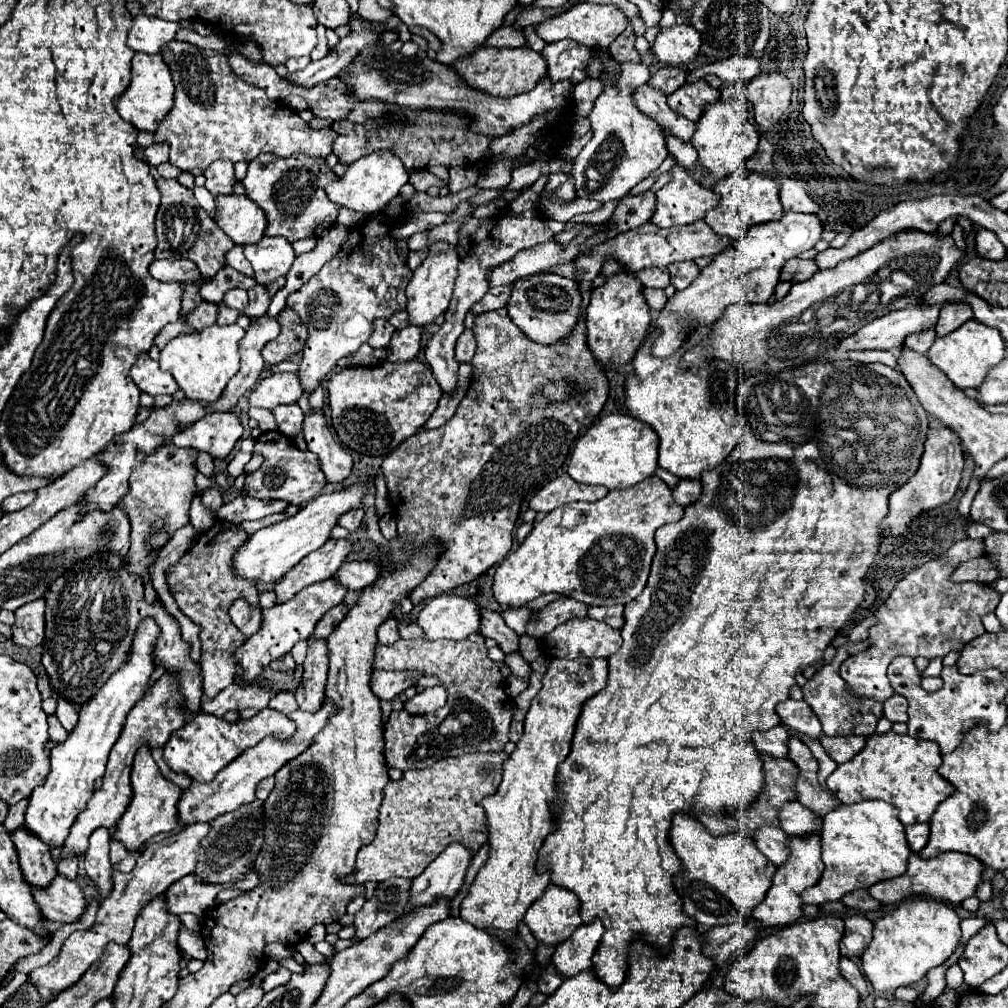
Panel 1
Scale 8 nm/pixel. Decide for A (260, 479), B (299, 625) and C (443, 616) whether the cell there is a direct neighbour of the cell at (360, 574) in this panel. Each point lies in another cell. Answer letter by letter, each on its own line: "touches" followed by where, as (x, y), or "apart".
A: apart
B: touches (341, 583)
C: apart

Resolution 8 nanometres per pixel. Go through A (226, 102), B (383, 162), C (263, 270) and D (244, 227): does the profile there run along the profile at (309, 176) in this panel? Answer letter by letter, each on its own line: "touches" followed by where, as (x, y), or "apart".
A: touches (263, 153)
B: touches (327, 195)
C: touches (279, 235)
D: touches (260, 209)

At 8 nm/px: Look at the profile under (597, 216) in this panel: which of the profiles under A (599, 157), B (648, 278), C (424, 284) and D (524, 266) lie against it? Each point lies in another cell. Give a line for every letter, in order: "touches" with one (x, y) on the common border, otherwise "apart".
A: touches (612, 199)
B: apart
C: apart
D: touches (593, 224)

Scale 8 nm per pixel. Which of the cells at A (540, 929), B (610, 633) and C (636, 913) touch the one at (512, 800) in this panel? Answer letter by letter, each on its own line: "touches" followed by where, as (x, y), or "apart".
A: touches (534, 901)
B: touches (579, 658)
C: touches (559, 771)

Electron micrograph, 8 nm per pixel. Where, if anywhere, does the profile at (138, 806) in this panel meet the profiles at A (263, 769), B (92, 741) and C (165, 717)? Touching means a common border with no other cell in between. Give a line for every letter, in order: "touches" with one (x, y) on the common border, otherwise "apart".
A: touches (177, 810)
B: apart
C: touches (130, 780)

